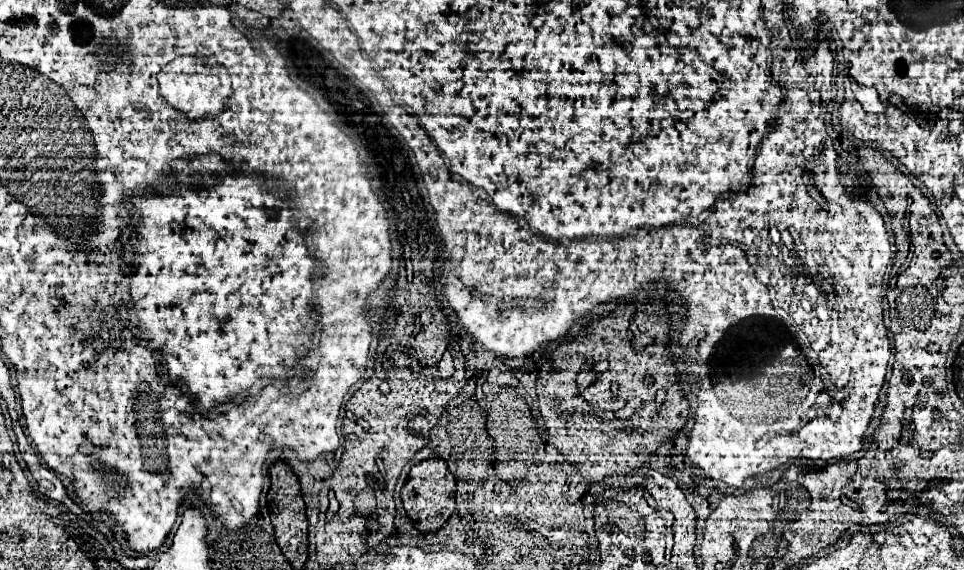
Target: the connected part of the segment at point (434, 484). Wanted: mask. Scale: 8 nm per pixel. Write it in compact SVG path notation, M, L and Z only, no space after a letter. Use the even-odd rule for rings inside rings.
M428 459L412 467L408 481L402 487L402 503L408 513L408 519L416 525L420 533L436 533L448 521L448 517L454 511L454 491L456 491L456 481L454 475L448 471L446 461Z

